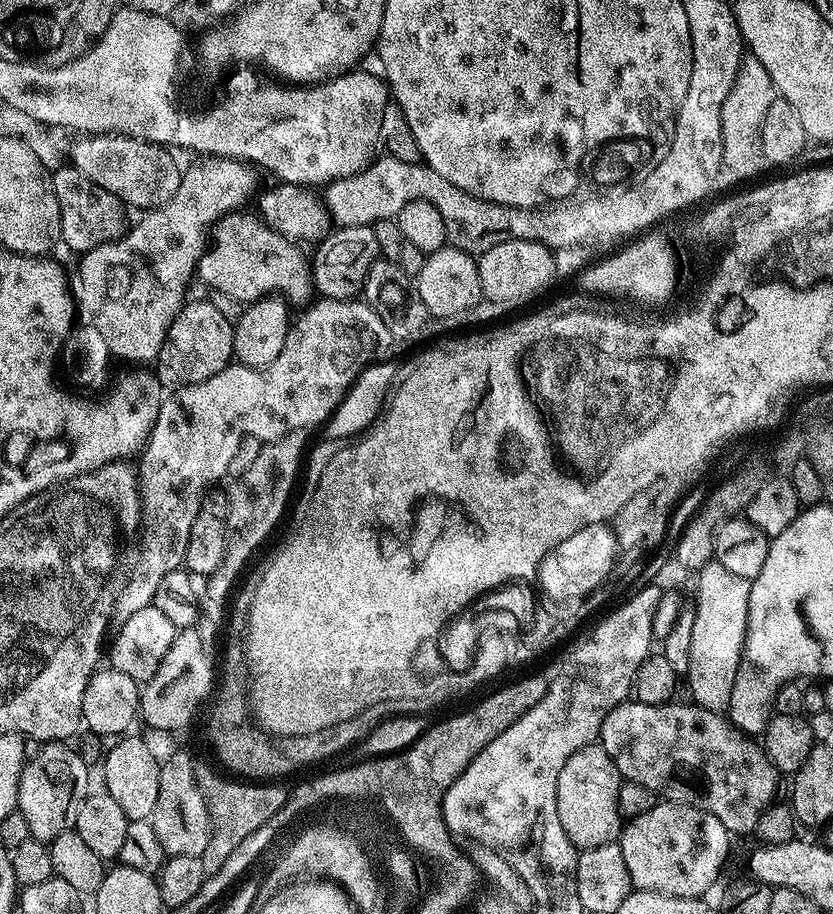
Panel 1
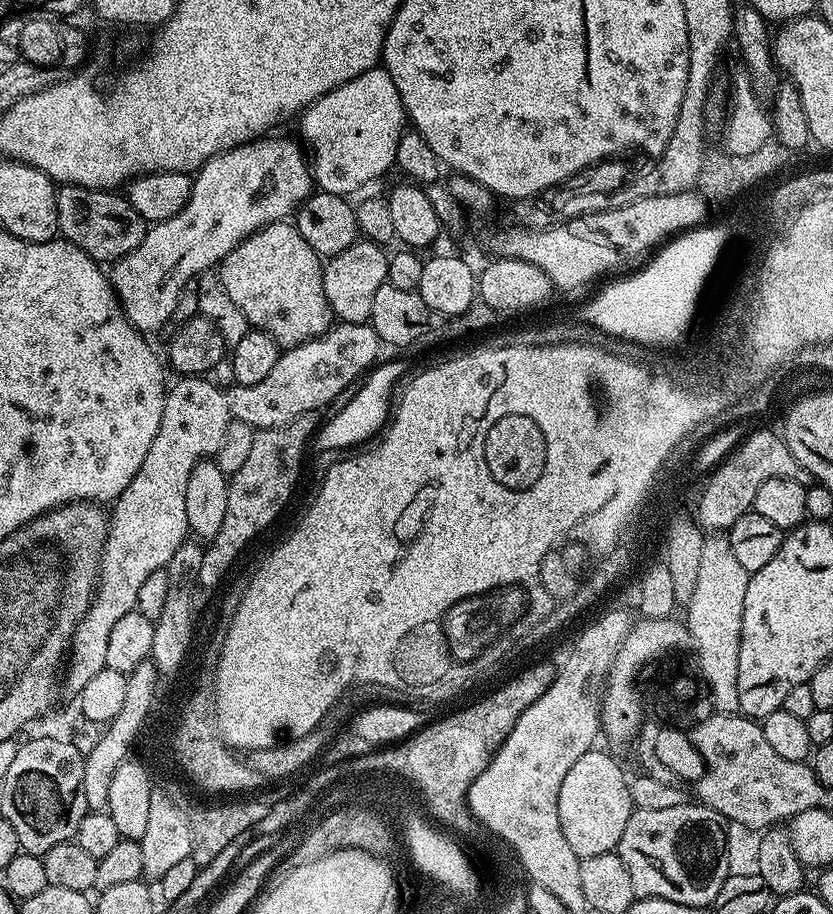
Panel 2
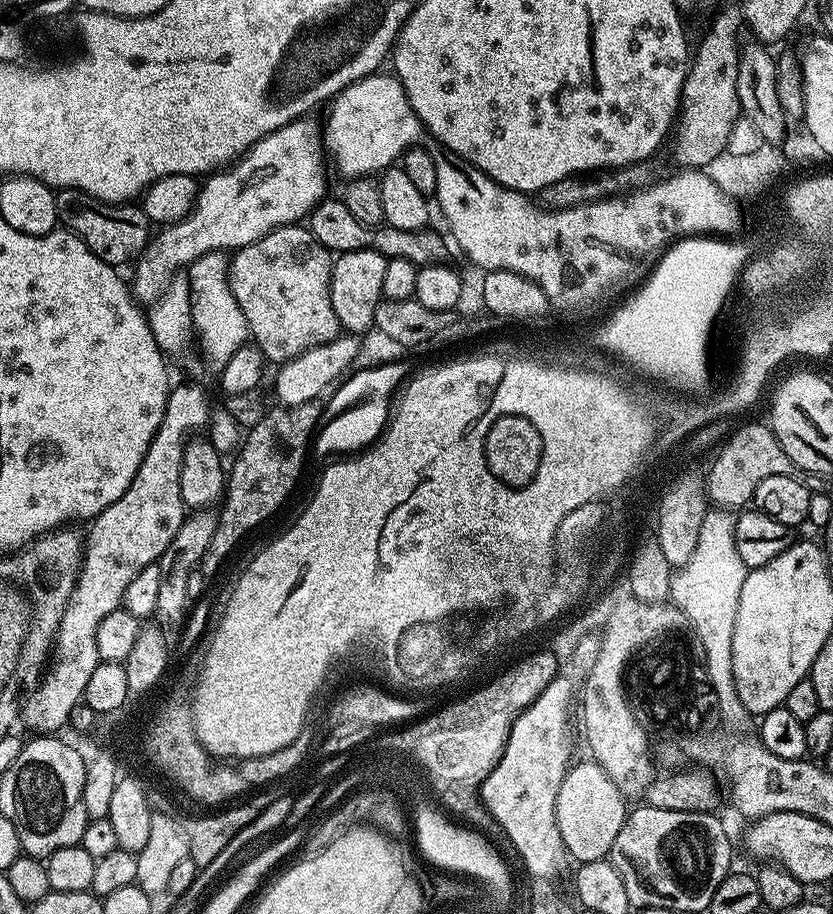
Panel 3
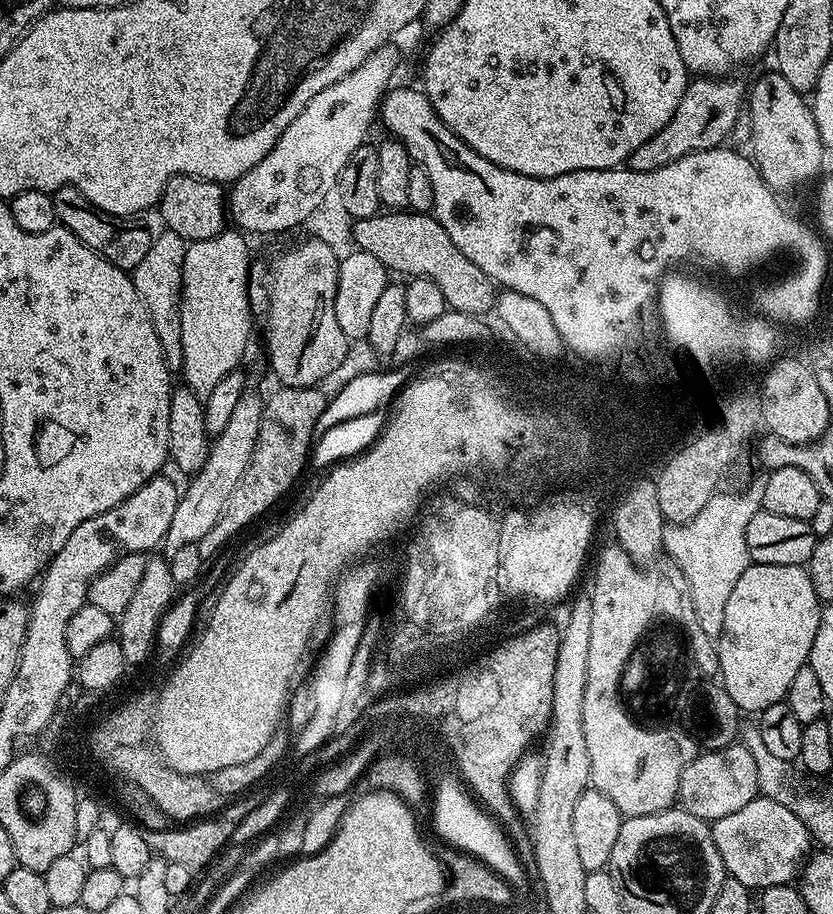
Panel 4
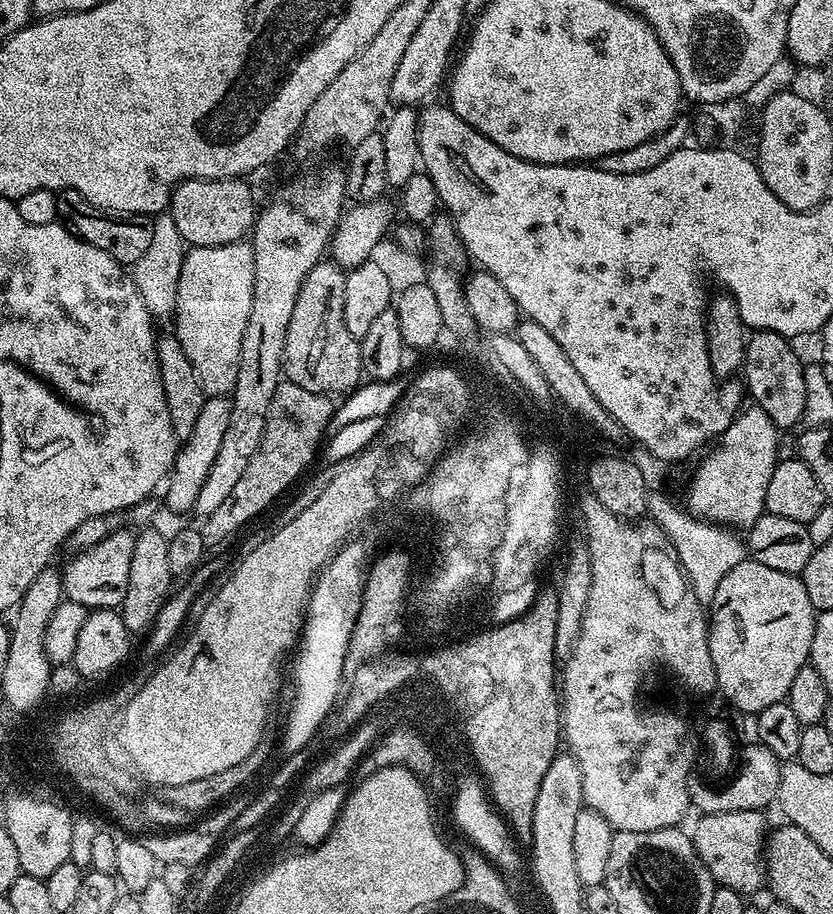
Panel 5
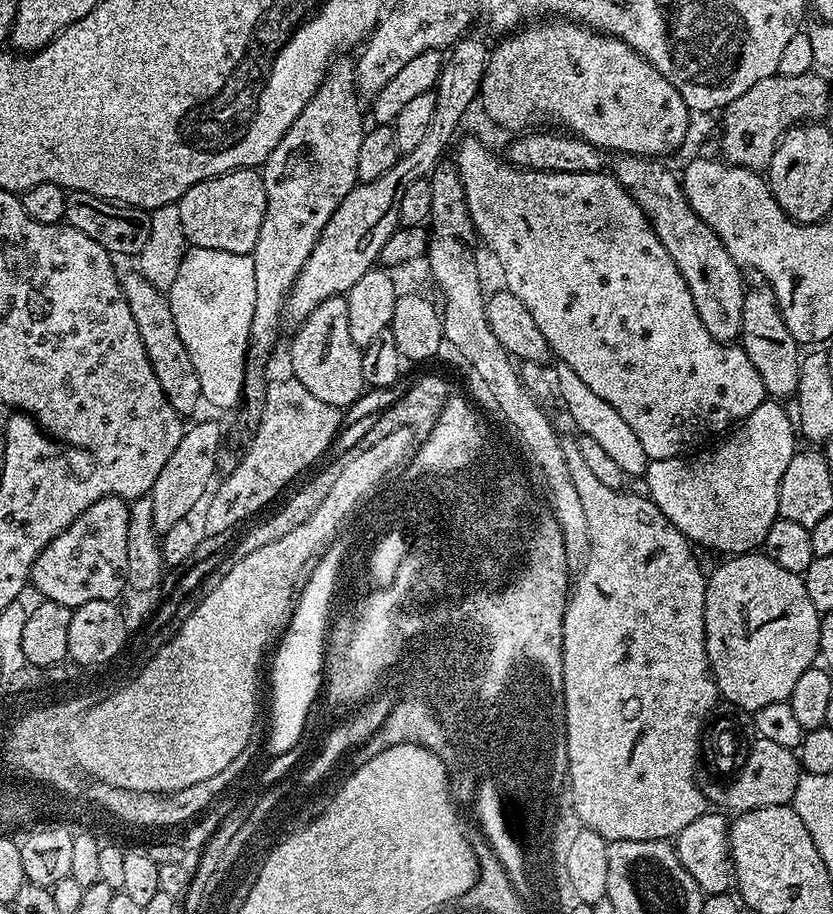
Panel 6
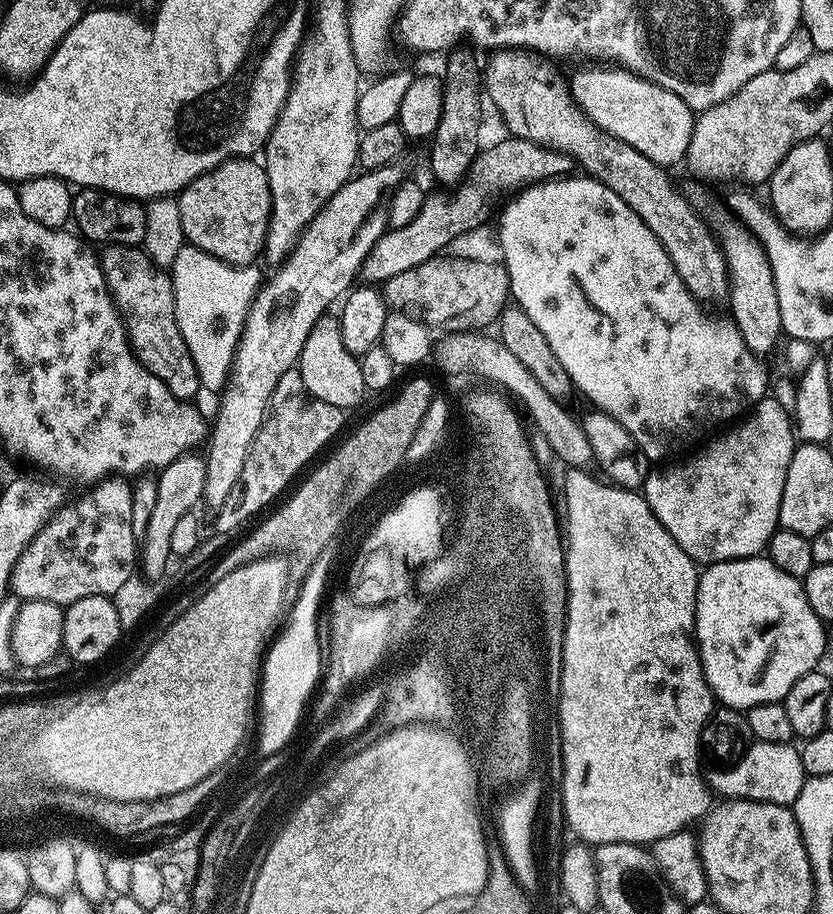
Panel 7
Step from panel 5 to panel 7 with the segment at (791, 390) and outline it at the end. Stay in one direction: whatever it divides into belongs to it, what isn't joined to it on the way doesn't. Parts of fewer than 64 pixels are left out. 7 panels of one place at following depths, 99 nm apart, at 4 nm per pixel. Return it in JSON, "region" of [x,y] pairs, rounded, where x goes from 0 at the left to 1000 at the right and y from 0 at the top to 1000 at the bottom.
{"region":[[[830,199],[819,210],[832,228],[843,230],[849,246],[857,252],[857,257],[868,272],[870,291],[874,293],[874,318],[872,332],[879,336],[876,350],[881,358],[890,363],[890,370],[906,387],[922,385],[939,369],[936,357],[936,332],[932,321],[932,310],[927,299],[927,288],[922,286],[920,274],[910,265],[908,256],[899,252],[882,235],[868,232],[862,224],[844,210],[842,202]]]}

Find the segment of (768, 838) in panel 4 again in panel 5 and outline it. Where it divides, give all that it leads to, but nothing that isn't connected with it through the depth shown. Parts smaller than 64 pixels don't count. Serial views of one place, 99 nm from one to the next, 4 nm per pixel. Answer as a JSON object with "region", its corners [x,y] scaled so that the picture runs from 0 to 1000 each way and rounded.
{"region":[[[905,886],[851,888],[839,894],[836,907],[830,907],[831,925],[863,970],[890,978],[908,976],[912,970],[918,970],[920,911],[924,902],[917,898],[917,892],[916,887]]]}

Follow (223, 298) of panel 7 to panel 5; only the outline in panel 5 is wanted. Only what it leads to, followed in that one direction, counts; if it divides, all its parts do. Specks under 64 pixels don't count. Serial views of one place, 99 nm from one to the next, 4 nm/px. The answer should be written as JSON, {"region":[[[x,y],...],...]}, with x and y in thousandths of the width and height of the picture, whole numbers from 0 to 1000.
{"region":[[[285,265],[267,269],[227,270],[221,277],[218,300],[214,304],[214,330],[209,365],[223,383],[242,418],[246,434],[274,433],[286,414],[286,387],[291,387],[291,364],[300,352],[300,330],[305,330],[305,274],[301,266]]]}

